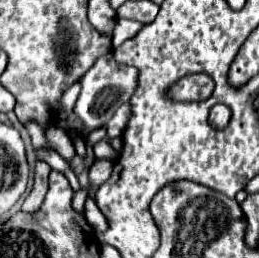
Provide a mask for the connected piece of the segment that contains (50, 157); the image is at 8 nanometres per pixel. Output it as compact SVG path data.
M41 148L35 149L35 153L39 160L48 163L52 169L62 172L67 177L74 191L81 188L78 179L69 164L56 151Z

